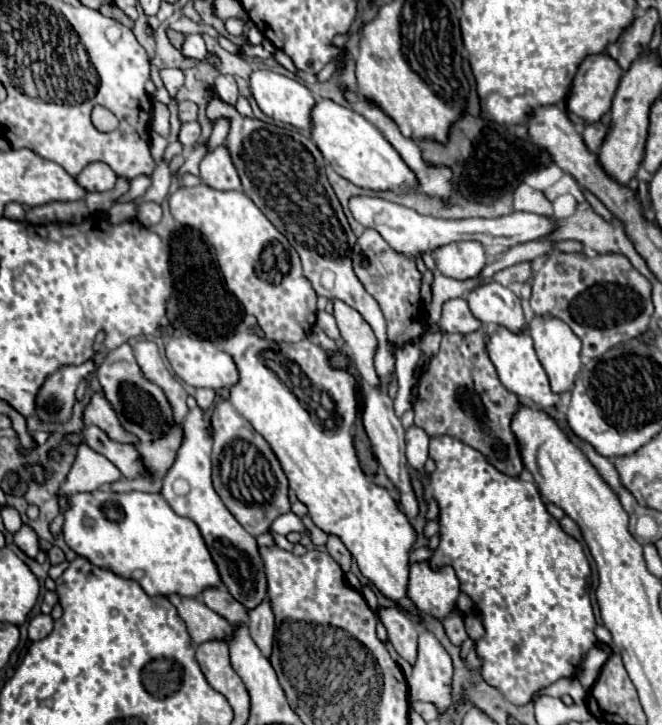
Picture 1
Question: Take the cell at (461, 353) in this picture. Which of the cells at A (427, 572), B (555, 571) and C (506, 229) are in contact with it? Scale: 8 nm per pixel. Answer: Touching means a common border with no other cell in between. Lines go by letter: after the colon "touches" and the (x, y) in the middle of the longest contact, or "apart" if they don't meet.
A: apart
B: touches (480, 454)
C: apart

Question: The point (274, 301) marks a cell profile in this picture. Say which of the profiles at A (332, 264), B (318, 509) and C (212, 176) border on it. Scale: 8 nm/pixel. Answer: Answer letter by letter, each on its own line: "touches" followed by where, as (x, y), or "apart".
A: touches (284, 236)
B: touches (281, 341)
C: touches (219, 189)

